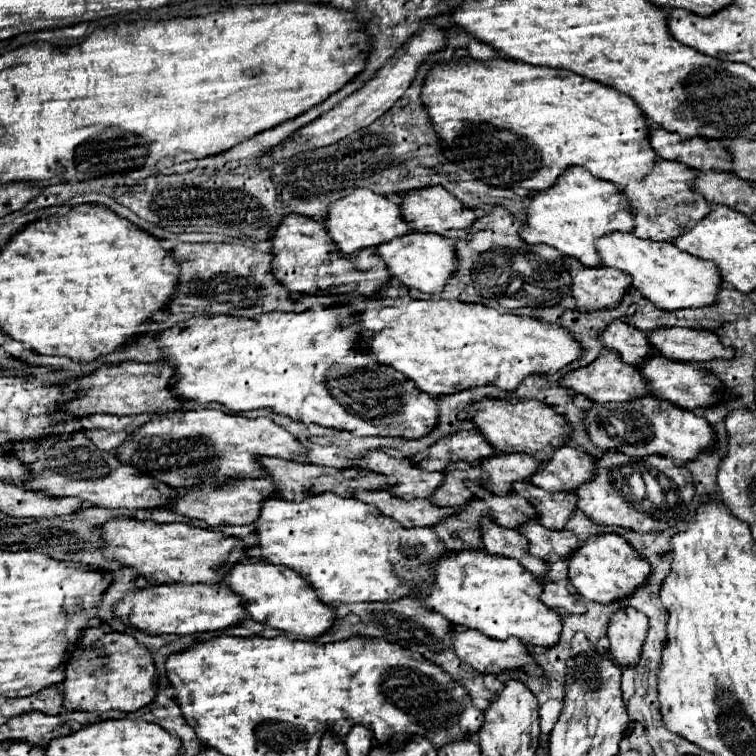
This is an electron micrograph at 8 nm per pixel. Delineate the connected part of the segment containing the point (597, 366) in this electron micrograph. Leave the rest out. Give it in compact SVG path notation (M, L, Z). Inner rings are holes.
M605 349L603 355L599 355L589 367L567 373L561 379L561 385L571 389L571 391L577 391L577 393L581 393L581 395L585 395L585 397L589 397L591 401L597 401L597 403L609 403L609 401L617 403L617 401L641 399L641 395L651 395L647 381L641 375L639 367L623 363L621 357L615 351L609 351L609 349Z

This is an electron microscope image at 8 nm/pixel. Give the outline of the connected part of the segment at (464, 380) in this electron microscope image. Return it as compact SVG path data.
M405 297L393 303L397 307L373 309L361 315L361 321L369 323L369 335L363 339L365 349L383 365L395 367L413 379L421 391L433 397L491 383L511 393L525 377L553 375L583 357L583 347L573 333L557 323L445 299L415 301Z

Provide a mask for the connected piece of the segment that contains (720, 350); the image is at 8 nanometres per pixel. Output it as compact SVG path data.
M669 327L651 331L649 341L657 353L675 361L713 361L735 357L735 349L721 345L713 331Z

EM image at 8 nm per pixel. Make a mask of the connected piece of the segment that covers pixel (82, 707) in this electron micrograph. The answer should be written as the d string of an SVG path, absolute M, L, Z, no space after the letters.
M89 627L81 639L81 645L75 649L73 659L67 663L65 669L65 681L61 683L63 695L65 695L65 707L69 711L91 711L91 713L105 713L111 709L131 713L137 711L149 703L155 701L157 695L157 669L153 663L153 655L147 647L135 641L135 637L125 633L105 633L101 627Z

